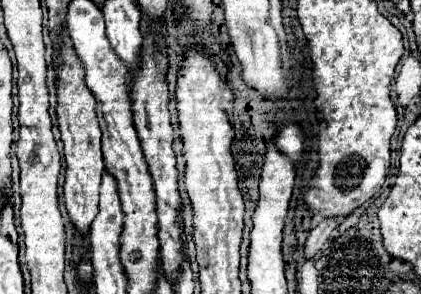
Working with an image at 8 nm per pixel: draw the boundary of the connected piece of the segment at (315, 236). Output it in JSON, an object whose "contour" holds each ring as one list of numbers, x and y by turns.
{"contour":[[321,218,321,222,309,232,309,238,307,238,307,242,305,242,305,256,307,258,311,258,311,256,315,256,315,252,325,244,325,240,331,236,331,232,337,228,337,218,333,220,325,220,325,218]]}

